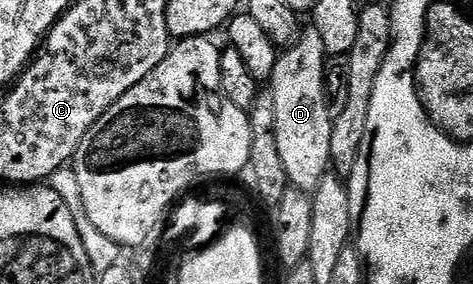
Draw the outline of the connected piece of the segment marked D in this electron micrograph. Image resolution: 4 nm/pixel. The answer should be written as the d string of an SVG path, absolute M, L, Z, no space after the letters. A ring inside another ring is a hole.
M308 26L299 33L296 43L277 59L270 81L270 91L274 94L278 155L282 158L282 166L286 166L289 185L309 194L318 190L322 178L329 175L332 163L332 119L324 93L325 67L326 53L322 38L318 38L316 28Z

